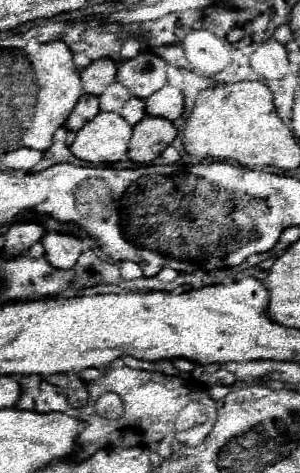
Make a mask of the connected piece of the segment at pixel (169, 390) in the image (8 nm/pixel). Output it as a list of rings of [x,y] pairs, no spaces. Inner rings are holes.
[[[108,366],[100,372],[100,376],[94,382],[88,384],[88,390],[90,390],[90,402],[84,408],[80,408],[80,410],[72,410],[68,406],[68,400],[66,400],[66,394],[64,394],[62,388],[56,388],[56,386],[52,386],[48,382],[40,382],[40,394],[38,394],[36,402],[34,402],[34,410],[36,412],[64,412],[64,414],[68,412],[70,416],[87,422],[88,426],[78,435],[78,445],[84,445],[99,437],[104,437],[110,441],[111,446],[121,446],[124,448],[142,445],[149,446],[150,444],[156,444],[158,441],[164,440],[167,436],[176,434],[176,428],[174,428],[176,426],[176,418],[178,418],[180,410],[190,400],[198,400],[198,402],[202,402],[202,404],[208,406],[208,420],[204,424],[200,424],[200,426],[194,426],[190,430],[178,432],[176,438],[182,444],[186,444],[186,446],[200,444],[204,440],[204,436],[210,432],[210,428],[212,428],[214,420],[216,420],[216,402],[208,396],[206,388],[202,388],[202,386],[190,386],[188,382],[180,380],[178,376],[164,376],[164,374],[158,374],[158,372],[135,370],[126,368],[126,366]],[[106,390],[116,392],[122,398],[124,405],[123,415],[116,420],[98,416],[92,410],[94,400],[102,392],[106,392]]]

